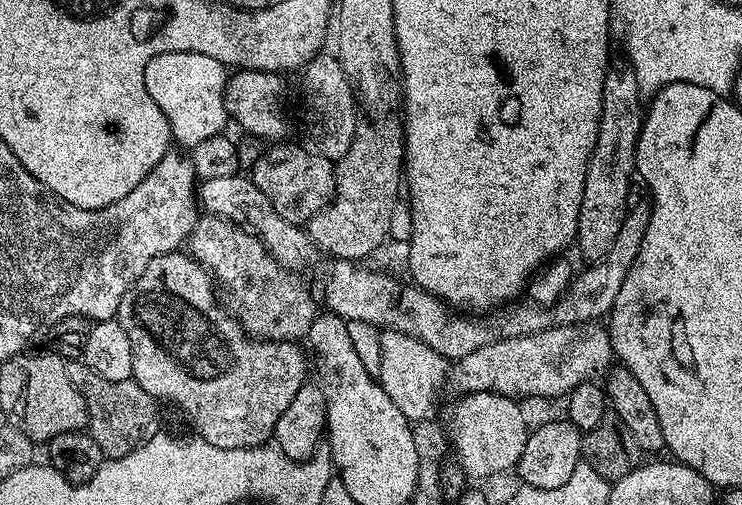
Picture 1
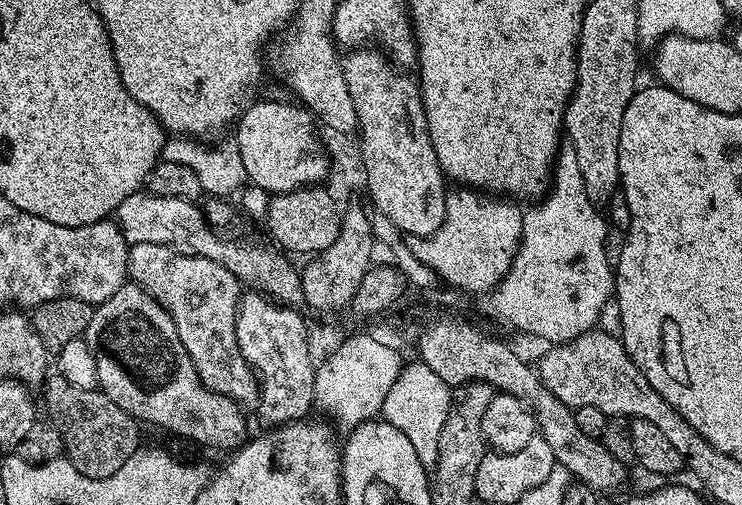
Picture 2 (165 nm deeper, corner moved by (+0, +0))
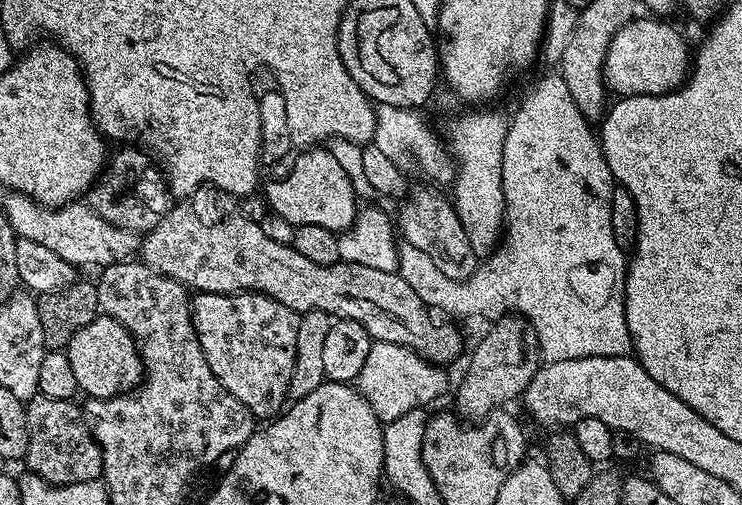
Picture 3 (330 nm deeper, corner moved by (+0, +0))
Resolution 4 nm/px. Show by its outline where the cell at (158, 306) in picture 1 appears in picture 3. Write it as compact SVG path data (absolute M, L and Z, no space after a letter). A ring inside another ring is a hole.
M103 314L97 315L94 322L90 322L90 326L82 326L82 330L78 330L78 334L74 334L74 338L70 338L68 347L66 349L68 357L70 358L70 367L74 370L74 378L76 379L76 387L81 393L85 392L85 397L94 399L94 400L108 400L111 396L123 396L135 389L137 385L143 381L144 378L144 359L140 356L140 350L136 347L136 340L131 336L131 334L126 331L120 323L117 322L114 318L105 316Z

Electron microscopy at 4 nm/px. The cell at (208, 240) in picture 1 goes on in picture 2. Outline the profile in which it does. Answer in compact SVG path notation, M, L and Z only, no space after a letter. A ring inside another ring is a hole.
M142 242L133 244L128 250L128 274L131 283L144 288L174 318L178 338L196 367L198 378L211 392L229 396L245 410L260 407L260 386L252 367L242 358L236 341L236 313L240 310L242 285L227 264L191 254L177 254L165 244Z

